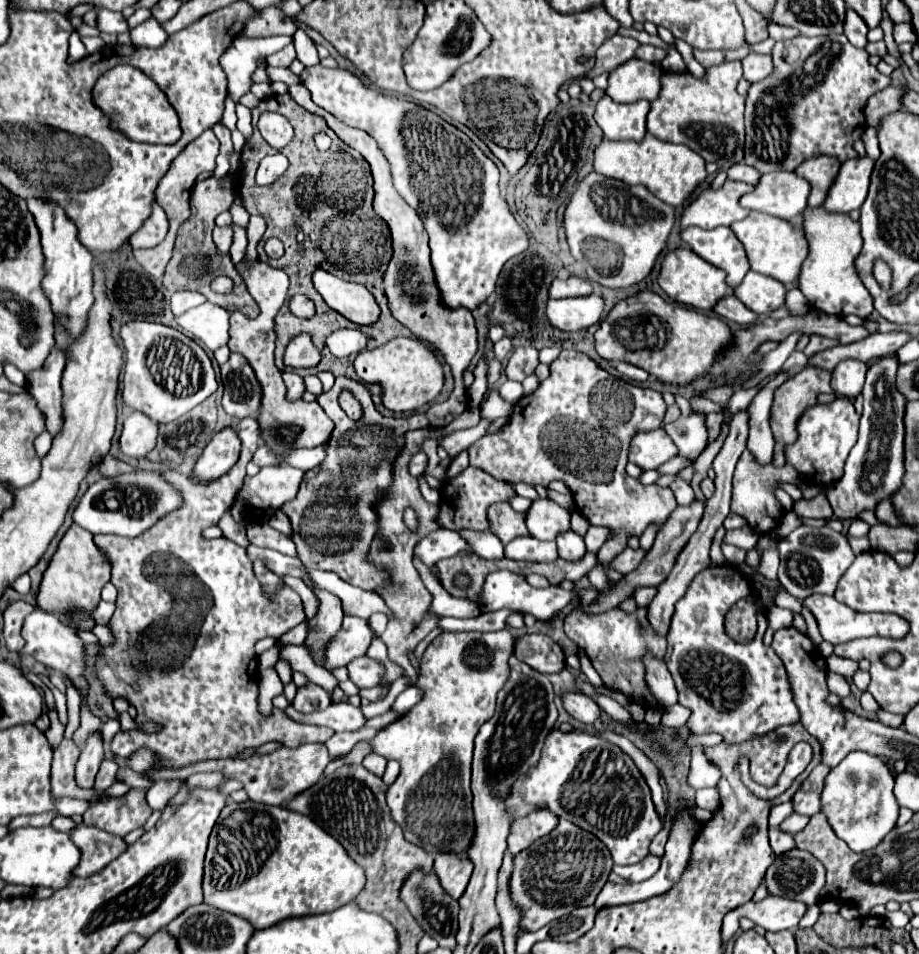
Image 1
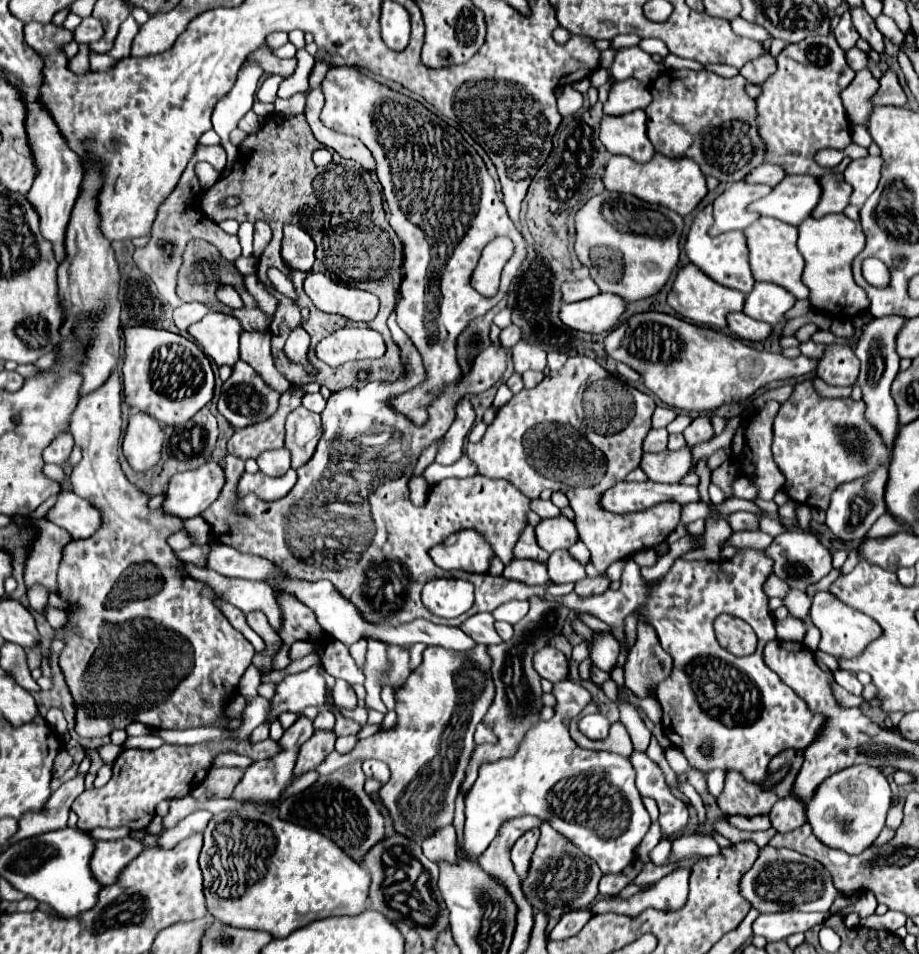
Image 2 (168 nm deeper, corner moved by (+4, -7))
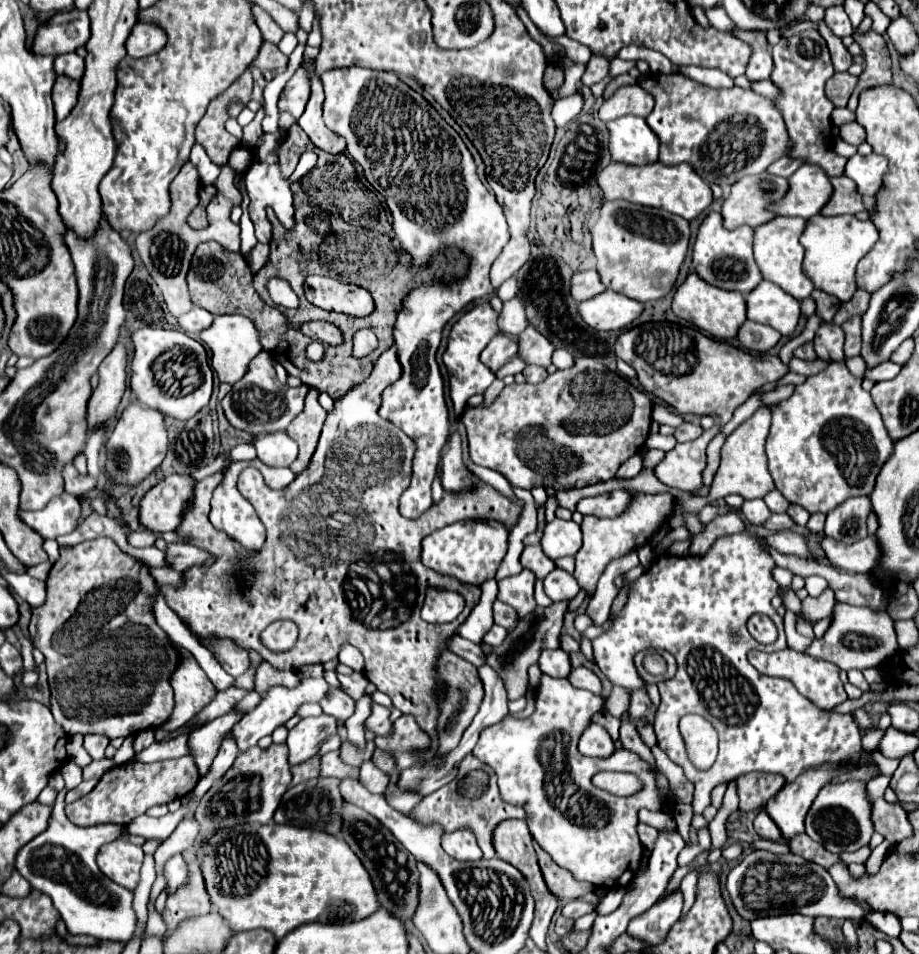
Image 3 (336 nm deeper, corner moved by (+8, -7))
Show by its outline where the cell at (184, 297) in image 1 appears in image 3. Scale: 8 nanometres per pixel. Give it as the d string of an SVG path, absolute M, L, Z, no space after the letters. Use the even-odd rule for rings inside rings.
M194 306L190 312L186 312L178 318L182 330L186 334L192 334L192 336L198 336L202 330L210 328L212 320L214 320L214 316L210 312L206 312L204 308L198 308L198 306Z

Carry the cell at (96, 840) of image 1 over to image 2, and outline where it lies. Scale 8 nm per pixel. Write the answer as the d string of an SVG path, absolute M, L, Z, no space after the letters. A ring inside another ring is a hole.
M120 838L120 840L96 840L94 842L94 854L90 860L90 868L94 878L108 886L110 882L116 882L120 870L134 860L142 852L142 844L136 838Z

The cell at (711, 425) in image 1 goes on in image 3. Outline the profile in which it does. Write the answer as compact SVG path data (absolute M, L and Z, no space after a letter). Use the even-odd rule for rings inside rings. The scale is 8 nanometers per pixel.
M682 422L682 424L676 428L674 438L676 438L678 442L690 442L690 440L696 440L700 434L702 434L700 424L696 424L696 422Z

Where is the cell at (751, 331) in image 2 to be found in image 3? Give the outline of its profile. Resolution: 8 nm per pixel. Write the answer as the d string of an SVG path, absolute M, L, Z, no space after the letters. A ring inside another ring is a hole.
M746 320L738 332L738 340L740 340L742 348L746 348L750 352L768 352L778 344L780 338L782 336L774 328L762 326L762 324L756 324L750 320Z

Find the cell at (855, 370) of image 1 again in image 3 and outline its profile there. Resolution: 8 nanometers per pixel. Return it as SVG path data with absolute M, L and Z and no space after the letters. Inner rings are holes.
M824 322L814 336L814 346L816 354L822 360L838 362L844 358L844 330L838 324Z

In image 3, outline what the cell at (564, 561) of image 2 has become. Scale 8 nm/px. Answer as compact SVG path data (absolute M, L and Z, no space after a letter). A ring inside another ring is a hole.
M554 568L544 578L544 590L552 602L570 602L580 592L580 586L572 574L560 568Z

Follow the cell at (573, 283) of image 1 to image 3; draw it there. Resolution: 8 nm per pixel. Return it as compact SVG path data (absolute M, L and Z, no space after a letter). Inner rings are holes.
M596 270L574 272L574 276L572 276L572 288L570 288L570 292L574 294L574 300L582 302L582 300L598 296L604 290L606 290L606 286L600 282L600 276L598 276Z

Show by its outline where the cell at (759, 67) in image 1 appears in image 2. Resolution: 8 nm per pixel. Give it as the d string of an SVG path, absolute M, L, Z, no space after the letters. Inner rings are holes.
M770 54L758 56L750 62L746 62L740 68L740 74L750 82L750 84L762 84L766 78L770 78L776 72L776 60Z

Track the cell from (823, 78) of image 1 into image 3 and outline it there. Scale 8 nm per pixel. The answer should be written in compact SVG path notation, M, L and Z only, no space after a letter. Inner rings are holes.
M802 30L792 34L790 38L782 38L772 48L772 54L774 54L772 82L782 90L782 96L774 102L784 116L790 140L794 142L790 156L806 158L806 162L822 166L828 176L842 176L846 158L834 154L832 150L834 136L830 114L834 110L834 104L824 94L824 84L834 74L824 38L816 30Z

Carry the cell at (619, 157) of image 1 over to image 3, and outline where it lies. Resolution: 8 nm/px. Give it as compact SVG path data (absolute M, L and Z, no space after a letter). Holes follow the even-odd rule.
M612 162L610 166L606 166L606 170L602 170L602 174L598 176L598 182L600 182L600 188L606 200L626 200L626 202L640 204L640 206L662 208L686 220L694 220L714 200L710 184L702 180L692 170L690 164L664 166L662 162L654 162L646 166L630 166L630 164Z

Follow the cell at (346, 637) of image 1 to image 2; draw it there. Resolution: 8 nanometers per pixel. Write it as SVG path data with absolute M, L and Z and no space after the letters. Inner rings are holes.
M316 662L300 674L286 676L278 684L276 696L272 698L272 716L268 718L268 722L276 720L278 714L286 710L300 714L308 706L320 706L326 696L326 680L320 670L322 662Z

